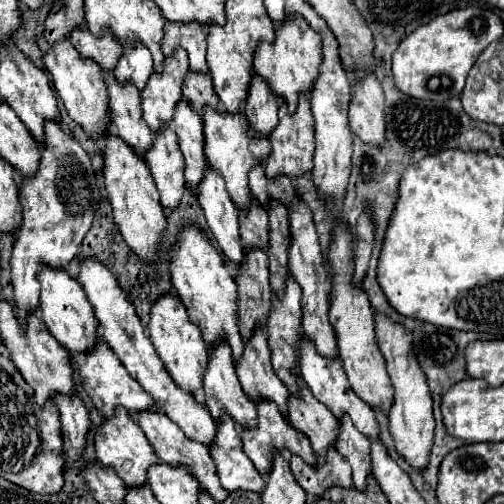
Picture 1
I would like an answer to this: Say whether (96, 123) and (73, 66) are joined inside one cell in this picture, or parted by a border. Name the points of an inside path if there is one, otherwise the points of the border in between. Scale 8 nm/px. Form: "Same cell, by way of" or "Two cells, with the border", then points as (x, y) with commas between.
Same cell, by way of (90, 113)

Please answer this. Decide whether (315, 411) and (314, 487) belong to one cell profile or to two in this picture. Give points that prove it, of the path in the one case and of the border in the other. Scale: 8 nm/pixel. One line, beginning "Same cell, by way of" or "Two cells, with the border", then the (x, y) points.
Two cells, with the border (320, 463), (324, 461), (326, 451), (332, 445), (335, 445)

